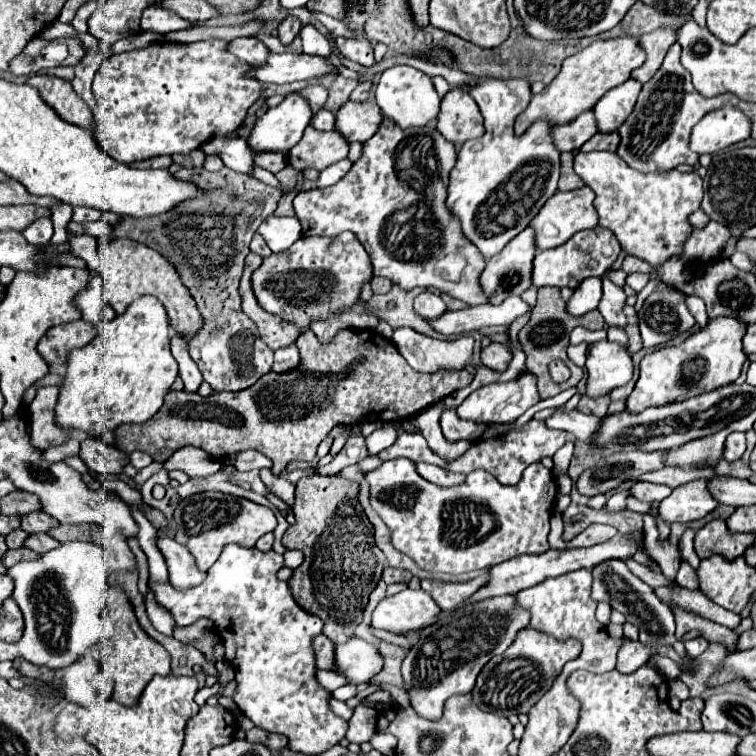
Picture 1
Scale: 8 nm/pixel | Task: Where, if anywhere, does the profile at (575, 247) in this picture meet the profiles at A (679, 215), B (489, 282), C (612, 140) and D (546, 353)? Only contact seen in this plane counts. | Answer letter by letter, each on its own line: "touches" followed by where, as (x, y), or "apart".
A: touches (613, 234)
B: touches (532, 267)
C: apart
D: touches (550, 286)

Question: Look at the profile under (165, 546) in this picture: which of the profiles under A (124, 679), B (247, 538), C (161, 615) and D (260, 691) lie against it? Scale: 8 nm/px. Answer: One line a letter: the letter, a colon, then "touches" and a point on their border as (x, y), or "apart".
A: apart
B: touches (187, 549)
C: apart
D: touches (185, 588)

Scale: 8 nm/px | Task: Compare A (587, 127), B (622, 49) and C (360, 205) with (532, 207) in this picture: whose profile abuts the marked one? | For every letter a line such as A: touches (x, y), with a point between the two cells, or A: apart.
A: touches (553, 140)
B: touches (532, 122)
C: touches (455, 215)

